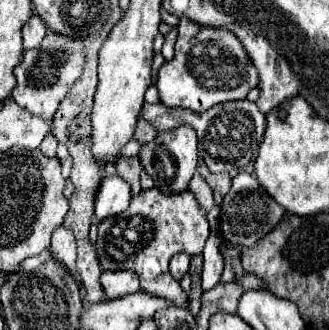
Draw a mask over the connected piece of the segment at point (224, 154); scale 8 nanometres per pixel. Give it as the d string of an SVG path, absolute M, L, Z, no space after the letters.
M247 99L219 103L203 113L171 109L171 107L165 107L163 103L157 103L157 105L145 103L139 117L149 121L157 129L157 133L171 131L173 127L181 127L181 125L191 125L197 131L199 155L201 155L203 163L207 165L207 169L211 173L229 171L231 175L245 169L255 159L257 149L261 145L261 137L265 133L265 125L267 125L265 115L259 111L259 107Z

